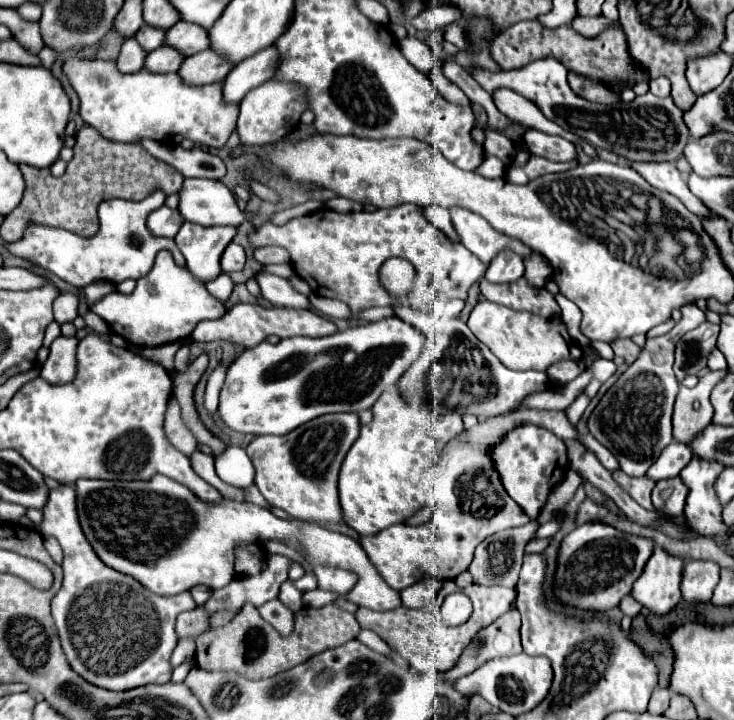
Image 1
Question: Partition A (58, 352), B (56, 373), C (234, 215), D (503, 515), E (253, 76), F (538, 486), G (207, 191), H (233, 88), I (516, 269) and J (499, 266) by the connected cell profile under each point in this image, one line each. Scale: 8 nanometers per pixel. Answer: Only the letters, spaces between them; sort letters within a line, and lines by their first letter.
A B
C G
D
E H
F
I J

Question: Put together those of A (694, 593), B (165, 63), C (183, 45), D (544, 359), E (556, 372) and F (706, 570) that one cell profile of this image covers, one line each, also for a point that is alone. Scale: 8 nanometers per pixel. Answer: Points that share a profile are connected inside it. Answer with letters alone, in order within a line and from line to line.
A F
B
C
D
E

